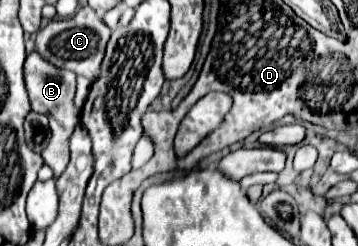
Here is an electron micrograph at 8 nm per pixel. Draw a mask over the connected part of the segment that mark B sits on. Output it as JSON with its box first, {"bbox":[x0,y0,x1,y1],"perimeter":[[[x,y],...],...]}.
{"bbox":[24,52,80,178],"perimeter":[[[32,52],[26,58],[24,64],[24,80],[26,80],[26,90],[30,94],[30,102],[32,102],[32,110],[44,113],[50,118],[50,128],[52,128],[52,142],[48,144],[48,148],[42,152],[44,162],[54,170],[54,176],[58,178],[60,172],[66,168],[70,152],[68,152],[68,140],[72,130],[76,128],[78,120],[80,120],[80,110],[74,106],[74,94],[76,94],[76,74],[70,70],[58,70],[56,66],[48,64],[46,60],[42,60],[36,52]]]}

